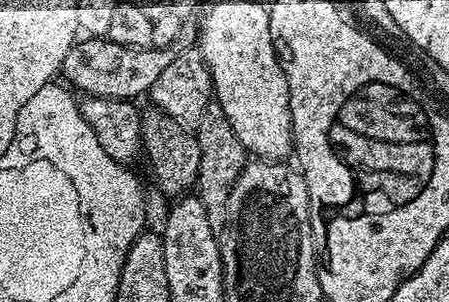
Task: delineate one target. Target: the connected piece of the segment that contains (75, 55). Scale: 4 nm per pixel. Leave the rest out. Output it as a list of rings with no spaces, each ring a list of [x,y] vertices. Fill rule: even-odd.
[[[190,20],[184,21],[181,36],[177,36],[177,40],[173,40],[173,44],[164,50],[125,48],[108,37],[87,36],[76,41],[71,47],[69,56],[65,56],[63,61],[61,74],[62,77],[67,77],[66,85],[83,96],[139,100],[142,94],[144,97],[150,91],[157,76],[161,76],[161,72],[165,72],[165,68],[169,68],[169,64],[173,64],[173,60],[181,56],[181,52],[192,49],[196,42],[197,26],[194,21],[191,23]]]

